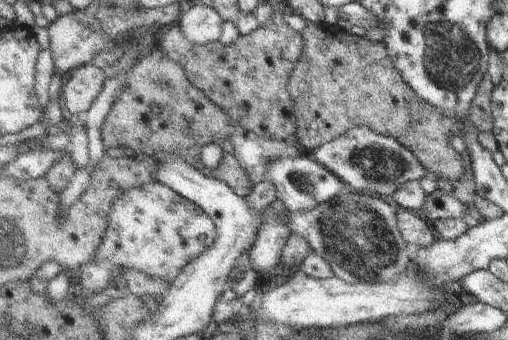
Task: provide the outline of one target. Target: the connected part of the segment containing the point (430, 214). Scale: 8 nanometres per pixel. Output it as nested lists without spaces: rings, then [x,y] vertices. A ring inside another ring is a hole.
[[[438,189],[427,195],[420,213],[422,218],[429,219],[433,223],[441,219],[461,219],[470,228],[485,221],[476,207],[462,203],[462,200],[459,200],[453,193],[447,194]]]

